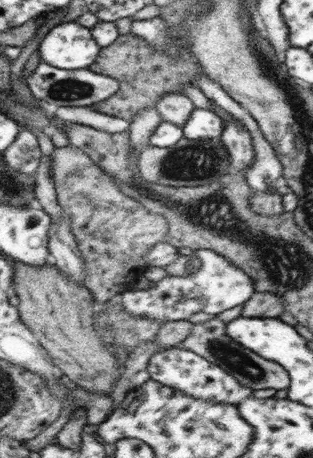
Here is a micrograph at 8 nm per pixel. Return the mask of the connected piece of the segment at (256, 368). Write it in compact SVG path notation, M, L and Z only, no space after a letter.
M220 318L208 320L204 323L194 324L192 332L182 341L176 344L176 348L190 349L202 358L216 363L216 366L228 371L242 386L248 386L252 390L262 390L262 388L274 388L274 390L284 390L290 386L290 375L278 363L266 360L258 356L256 352L244 348L236 340L230 340L226 334L226 323Z

